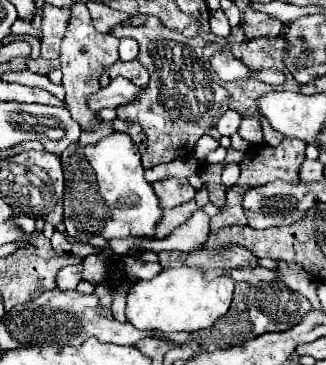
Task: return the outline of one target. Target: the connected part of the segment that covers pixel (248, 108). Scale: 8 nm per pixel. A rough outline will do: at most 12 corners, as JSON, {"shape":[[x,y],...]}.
{"shape":[[256,79],[220,83],[230,93],[230,109],[242,117],[258,117],[256,99],[268,89]]}

